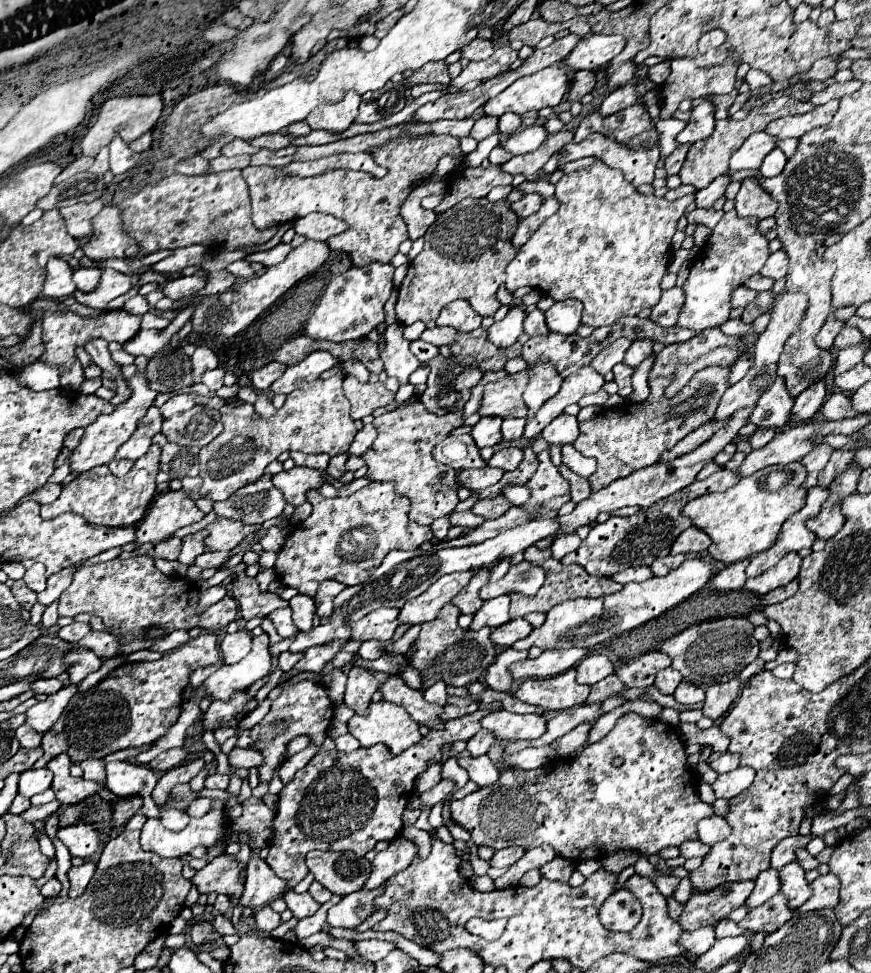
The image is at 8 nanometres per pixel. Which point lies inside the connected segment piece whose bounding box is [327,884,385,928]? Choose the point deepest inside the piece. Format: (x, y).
(354, 909)

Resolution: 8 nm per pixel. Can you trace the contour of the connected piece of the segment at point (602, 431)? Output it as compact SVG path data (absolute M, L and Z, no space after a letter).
M709 328L703 332L697 332L695 338L681 342L681 344L669 344L665 346L653 362L651 374L649 374L649 386L651 394L647 402L635 404L635 406L625 406L621 410L603 410L599 416L595 416L589 422L581 422L581 434L573 442L573 446L583 454L591 456L597 460L597 470L595 474L589 476L591 490L597 492L611 484L617 478L625 478L633 474L633 470L651 466L659 460L661 452L673 448L679 440L683 440L687 434L691 434L695 428L707 424L715 410L717 402L721 400L723 392L729 388L729 372L731 366L709 366L705 370L699 370L687 386L683 386L673 398L665 396L665 388L671 384L675 378L675 370L679 364L691 364L699 356L705 356L707 352L719 348L719 346L731 346L737 348L739 354L745 354L745 342L735 336L725 336L719 328Z

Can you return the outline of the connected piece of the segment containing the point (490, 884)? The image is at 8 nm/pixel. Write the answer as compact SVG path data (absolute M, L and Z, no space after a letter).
M475 876L473 888L479 892L491 892L491 890L495 890L495 882L489 876Z

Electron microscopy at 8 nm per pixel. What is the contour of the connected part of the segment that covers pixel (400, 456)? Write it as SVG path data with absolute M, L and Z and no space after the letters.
M419 400L413 404L409 402L407 406L377 416L373 420L379 434L371 444L371 448L365 454L361 454L367 466L367 478L377 482L393 482L395 492L411 500L409 518L417 524L431 526L437 518L451 514L459 502L457 498L459 486L457 486L455 470L437 462L431 452L455 428L463 426L463 422L465 422L463 410L459 412L453 410L443 416L437 416L425 410L425 406Z

